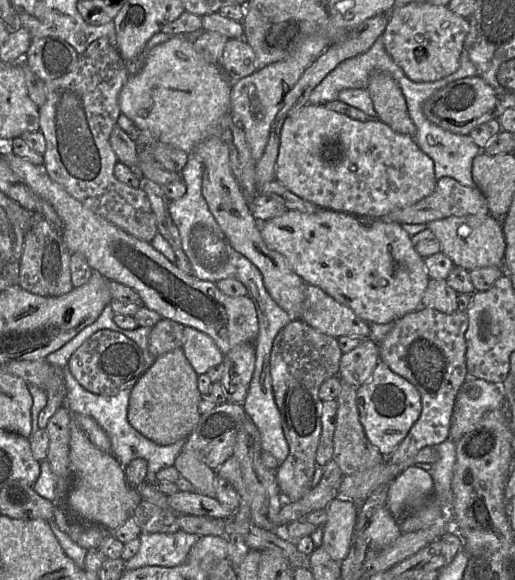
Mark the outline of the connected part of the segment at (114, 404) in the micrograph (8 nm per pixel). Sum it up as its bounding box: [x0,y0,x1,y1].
[63,370,186,483]

